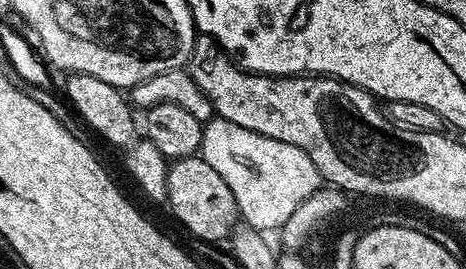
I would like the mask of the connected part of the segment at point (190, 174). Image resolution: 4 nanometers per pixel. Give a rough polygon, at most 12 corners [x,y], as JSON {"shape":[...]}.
{"shape":[[197,155],[176,160],[167,207],[205,243],[239,223],[227,181]]}

